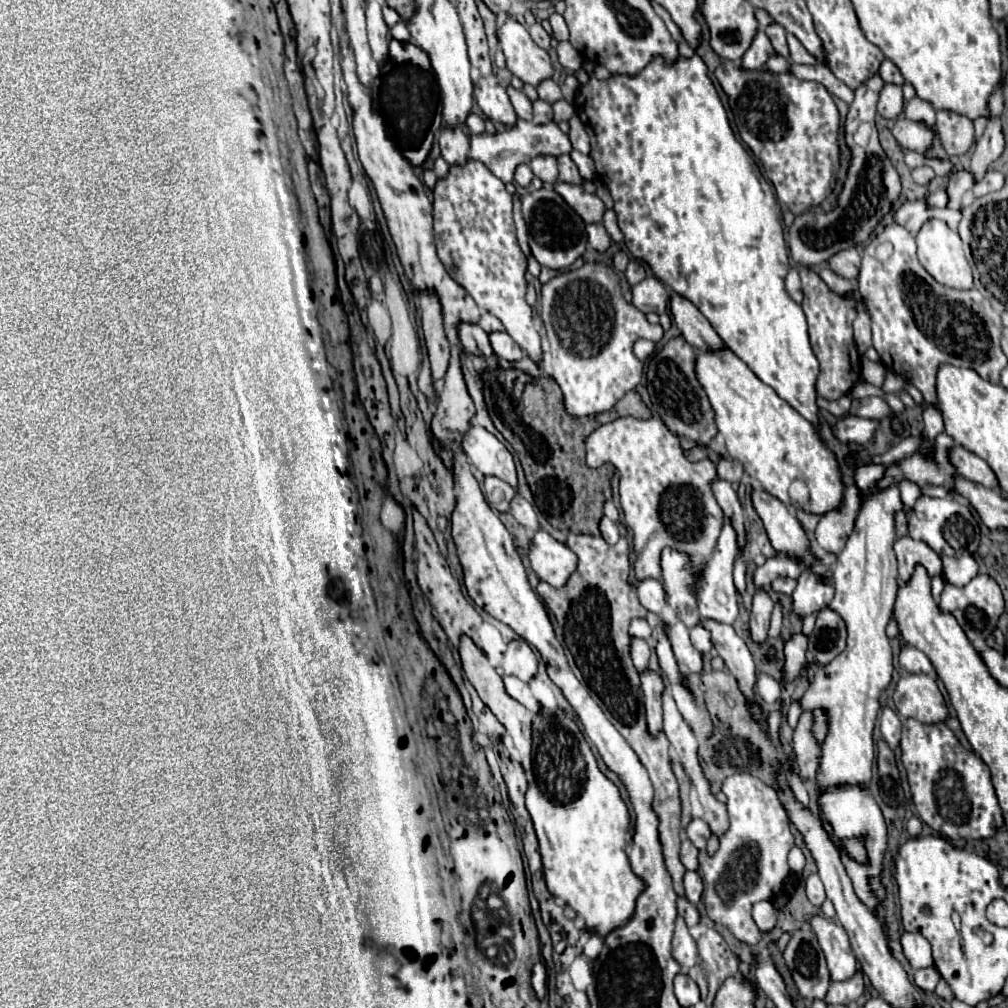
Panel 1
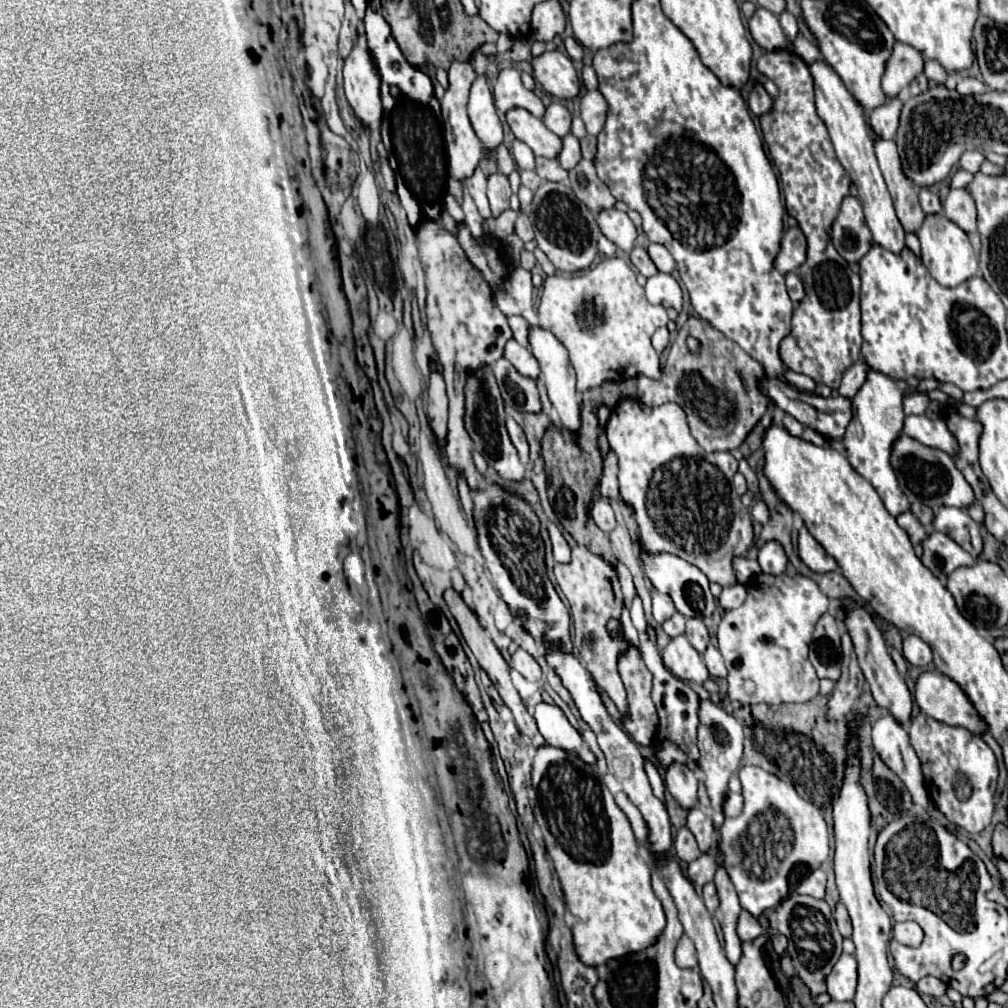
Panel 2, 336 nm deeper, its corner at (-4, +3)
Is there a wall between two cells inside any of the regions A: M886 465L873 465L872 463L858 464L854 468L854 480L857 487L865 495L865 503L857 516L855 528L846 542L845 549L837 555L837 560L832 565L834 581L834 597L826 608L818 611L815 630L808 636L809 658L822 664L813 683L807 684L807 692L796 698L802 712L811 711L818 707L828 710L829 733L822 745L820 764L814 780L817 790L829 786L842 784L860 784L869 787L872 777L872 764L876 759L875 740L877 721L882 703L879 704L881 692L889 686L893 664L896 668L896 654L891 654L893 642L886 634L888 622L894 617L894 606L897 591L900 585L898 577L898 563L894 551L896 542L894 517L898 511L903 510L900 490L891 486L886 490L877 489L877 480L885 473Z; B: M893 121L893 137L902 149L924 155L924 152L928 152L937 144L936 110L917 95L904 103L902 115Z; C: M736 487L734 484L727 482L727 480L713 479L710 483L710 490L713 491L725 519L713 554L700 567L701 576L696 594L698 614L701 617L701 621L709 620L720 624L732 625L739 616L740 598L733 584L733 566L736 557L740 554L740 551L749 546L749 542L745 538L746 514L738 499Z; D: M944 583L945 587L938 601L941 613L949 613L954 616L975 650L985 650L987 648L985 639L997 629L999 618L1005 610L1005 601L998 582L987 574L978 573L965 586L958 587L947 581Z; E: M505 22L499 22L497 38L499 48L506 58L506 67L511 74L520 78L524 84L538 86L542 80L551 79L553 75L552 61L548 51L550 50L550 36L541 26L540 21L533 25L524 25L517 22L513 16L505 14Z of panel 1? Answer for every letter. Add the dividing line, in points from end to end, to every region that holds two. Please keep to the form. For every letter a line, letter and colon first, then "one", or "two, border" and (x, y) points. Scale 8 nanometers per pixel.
A: two, border (826, 607), (840, 615), (845, 624), (847, 636), (843, 651), (822, 666)
B: two, border (902, 115), (922, 123), (934, 131)
C: two, border (725, 518), (729, 521), (735, 532), (735, 543), (739, 551)
D: one
E: two, border (527, 26), (530, 37), (542, 49), (547, 51)

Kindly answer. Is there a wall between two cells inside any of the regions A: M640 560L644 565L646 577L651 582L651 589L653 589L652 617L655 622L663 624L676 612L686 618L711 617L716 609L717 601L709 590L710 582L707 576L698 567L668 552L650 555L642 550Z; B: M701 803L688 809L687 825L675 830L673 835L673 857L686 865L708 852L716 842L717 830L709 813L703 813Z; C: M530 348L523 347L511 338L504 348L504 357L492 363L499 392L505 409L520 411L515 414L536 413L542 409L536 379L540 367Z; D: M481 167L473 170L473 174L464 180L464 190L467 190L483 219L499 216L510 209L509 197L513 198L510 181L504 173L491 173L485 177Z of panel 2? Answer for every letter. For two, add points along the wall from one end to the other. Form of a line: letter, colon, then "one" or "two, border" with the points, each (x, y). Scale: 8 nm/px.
A: two, border (653, 591), (665, 593), (672, 600), (676, 611)
B: two, border (686, 825), (686, 828), (692, 834), (698, 848), (702, 852)
C: two, border (504, 355), (523, 375), (535, 380)
D: two, border (488, 177), (485, 194), (492, 215)

